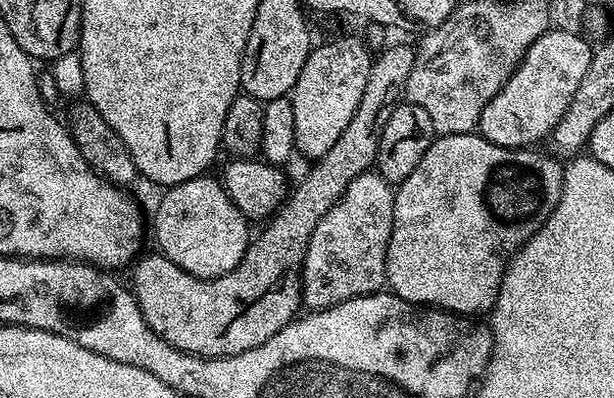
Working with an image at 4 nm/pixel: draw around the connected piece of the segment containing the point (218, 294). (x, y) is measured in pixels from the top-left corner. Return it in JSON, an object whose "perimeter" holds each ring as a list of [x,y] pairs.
{"perimeter":[[[392,45],[389,49],[384,49],[381,53],[375,54],[372,66],[370,67],[370,79],[366,79],[366,91],[362,91],[362,100],[358,103],[358,111],[354,111],[354,119],[350,119],[350,123],[346,123],[346,131],[342,131],[342,135],[338,135],[334,147],[330,147],[330,151],[326,151],[326,155],[322,155],[315,162],[316,165],[304,178],[300,181],[300,186],[293,188],[289,192],[285,202],[276,210],[274,216],[263,226],[264,230],[260,234],[253,236],[248,242],[248,249],[244,252],[243,259],[238,263],[238,267],[234,267],[230,271],[226,271],[226,275],[218,275],[214,279],[202,279],[190,275],[186,271],[182,271],[182,267],[178,267],[169,257],[165,257],[159,251],[153,251],[149,257],[141,256],[139,260],[131,266],[132,282],[130,288],[132,296],[136,298],[136,303],[144,316],[144,322],[166,343],[173,345],[174,348],[182,350],[183,353],[192,353],[196,357],[229,357],[230,355],[238,355],[242,351],[250,351],[254,347],[258,347],[262,343],[266,343],[266,339],[270,339],[276,334],[283,325],[287,325],[289,321],[297,316],[298,310],[301,308],[302,298],[300,296],[300,266],[304,263],[306,255],[306,247],[310,243],[310,235],[314,235],[314,227],[318,227],[318,223],[322,219],[322,215],[326,215],[326,211],[330,211],[330,207],[334,207],[334,203],[340,200],[340,196],[346,191],[346,187],[350,187],[350,183],[358,175],[369,172],[376,164],[376,156],[378,155],[378,143],[382,143],[382,131],[386,131],[386,119],[390,119],[390,115],[394,115],[396,106],[401,104],[402,91],[407,87],[407,79],[410,78],[410,71],[414,69],[414,61],[416,59],[416,49],[411,45]]]}

